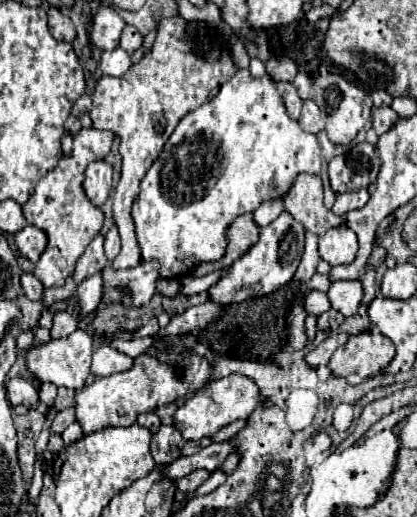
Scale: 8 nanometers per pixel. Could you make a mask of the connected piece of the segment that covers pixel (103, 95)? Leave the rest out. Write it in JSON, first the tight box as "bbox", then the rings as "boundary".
{"bbox":[89,16,237,270],"boundary":[[[181,16],[163,18],[157,26],[157,38],[151,50],[139,62],[135,62],[123,78],[101,76],[93,88],[93,108],[89,112],[93,128],[111,130],[121,138],[119,152],[123,156],[123,168],[113,198],[113,220],[121,236],[121,252],[113,260],[113,268],[117,270],[133,268],[141,262],[131,218],[131,204],[139,192],[139,182],[143,180],[145,172],[163,150],[163,144],[179,120],[207,102],[213,90],[217,90],[237,72],[237,64],[229,52],[229,46],[219,36],[211,38],[211,46],[203,56],[197,50],[195,38],[187,34],[187,28],[189,22]]]}

